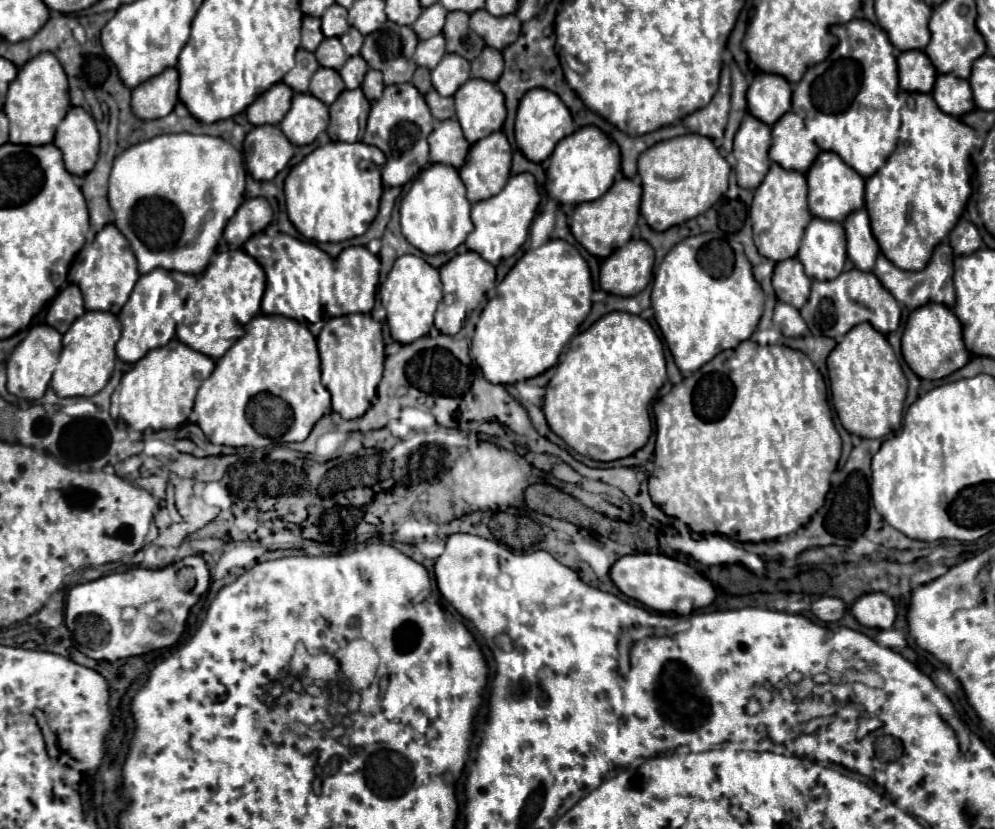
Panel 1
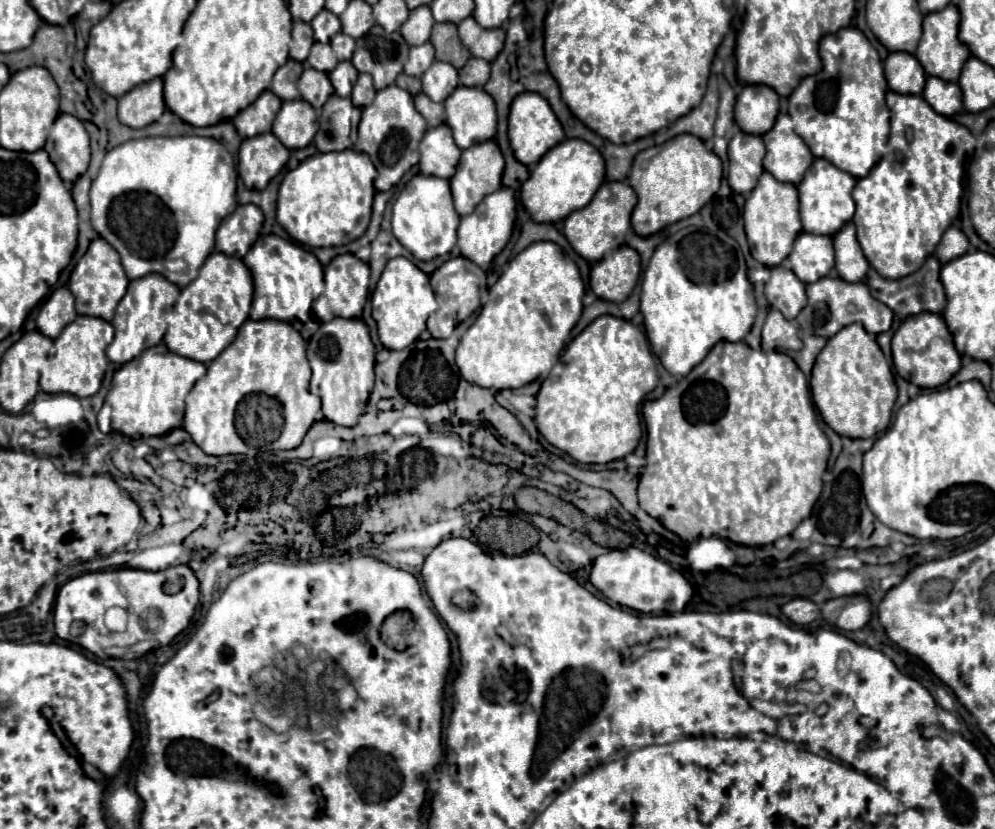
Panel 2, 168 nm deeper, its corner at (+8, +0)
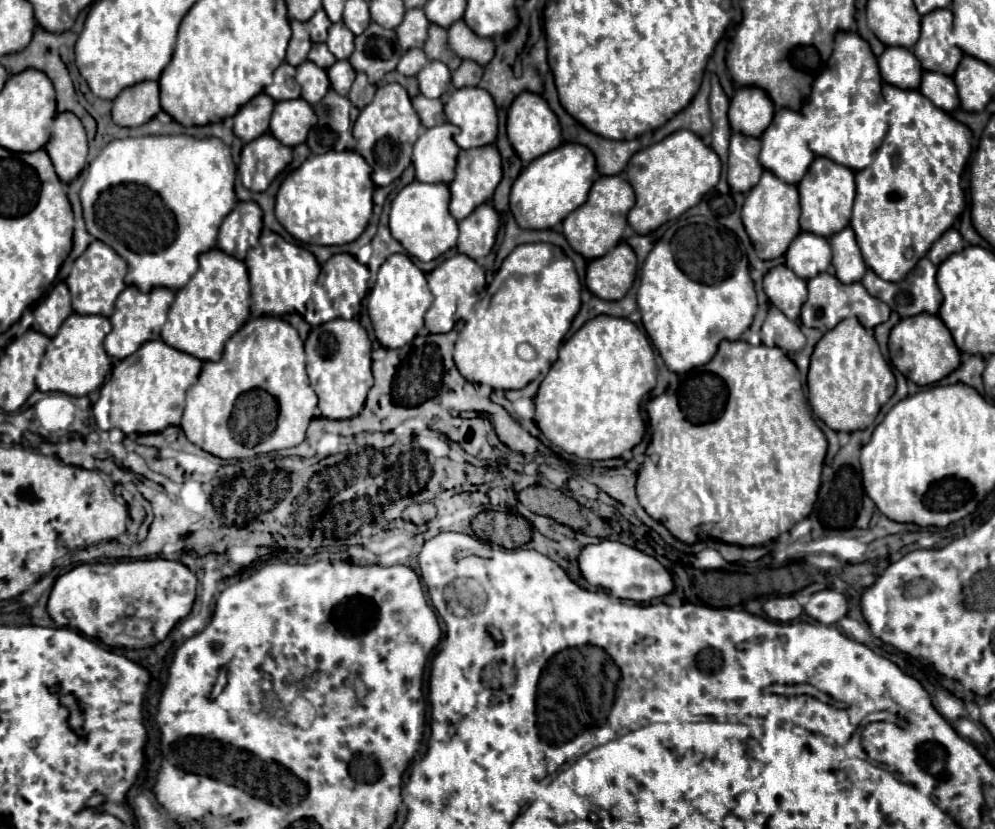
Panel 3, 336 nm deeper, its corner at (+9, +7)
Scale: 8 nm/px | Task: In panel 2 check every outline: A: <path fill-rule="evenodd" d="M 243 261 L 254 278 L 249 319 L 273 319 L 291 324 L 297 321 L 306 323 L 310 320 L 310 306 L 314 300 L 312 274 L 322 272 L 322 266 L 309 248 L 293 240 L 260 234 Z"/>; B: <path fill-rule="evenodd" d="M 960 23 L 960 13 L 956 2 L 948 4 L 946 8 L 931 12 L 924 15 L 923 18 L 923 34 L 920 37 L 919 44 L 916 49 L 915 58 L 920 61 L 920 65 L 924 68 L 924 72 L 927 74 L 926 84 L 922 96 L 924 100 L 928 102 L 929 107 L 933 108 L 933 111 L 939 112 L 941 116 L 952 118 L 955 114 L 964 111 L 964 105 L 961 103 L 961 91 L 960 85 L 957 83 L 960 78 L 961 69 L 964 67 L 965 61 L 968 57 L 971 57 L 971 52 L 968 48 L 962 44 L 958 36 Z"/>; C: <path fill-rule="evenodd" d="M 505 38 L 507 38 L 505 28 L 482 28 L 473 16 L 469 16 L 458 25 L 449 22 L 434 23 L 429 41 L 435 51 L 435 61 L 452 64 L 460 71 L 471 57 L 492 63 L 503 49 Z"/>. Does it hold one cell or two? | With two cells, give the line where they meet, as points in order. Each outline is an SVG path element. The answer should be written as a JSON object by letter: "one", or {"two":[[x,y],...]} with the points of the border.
{"A":"one","B":{"two":[[927,77],[935,75],[947,81],[956,82]]},"C":{"two":[[457,25],[456,34],[471,56]]}}

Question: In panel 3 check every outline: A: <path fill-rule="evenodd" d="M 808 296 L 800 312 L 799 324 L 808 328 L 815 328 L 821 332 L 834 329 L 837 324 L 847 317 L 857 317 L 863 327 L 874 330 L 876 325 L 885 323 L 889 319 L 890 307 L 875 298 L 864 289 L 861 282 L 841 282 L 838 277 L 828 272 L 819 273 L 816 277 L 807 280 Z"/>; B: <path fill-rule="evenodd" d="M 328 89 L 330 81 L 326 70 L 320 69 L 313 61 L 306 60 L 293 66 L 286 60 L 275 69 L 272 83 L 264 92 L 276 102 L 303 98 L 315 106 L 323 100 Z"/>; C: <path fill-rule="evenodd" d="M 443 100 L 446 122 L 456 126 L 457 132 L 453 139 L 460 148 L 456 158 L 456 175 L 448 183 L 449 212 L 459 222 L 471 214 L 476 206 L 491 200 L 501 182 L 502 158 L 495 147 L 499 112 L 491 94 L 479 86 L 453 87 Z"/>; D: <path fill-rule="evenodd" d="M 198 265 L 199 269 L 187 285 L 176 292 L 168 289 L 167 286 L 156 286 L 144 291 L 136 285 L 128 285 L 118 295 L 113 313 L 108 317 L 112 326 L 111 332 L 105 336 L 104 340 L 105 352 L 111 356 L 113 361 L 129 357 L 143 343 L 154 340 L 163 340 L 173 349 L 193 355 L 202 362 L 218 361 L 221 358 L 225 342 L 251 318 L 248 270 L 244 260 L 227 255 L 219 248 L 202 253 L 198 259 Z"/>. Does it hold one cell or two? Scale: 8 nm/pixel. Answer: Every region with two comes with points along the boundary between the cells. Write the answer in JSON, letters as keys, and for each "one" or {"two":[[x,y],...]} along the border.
{"A":"one","B":{"two":[[296,66],[294,78],[300,88],[300,97]]},"C":{"two":[[494,144],[475,145],[470,148],[460,149]]},"D":{"two":[[175,292],[168,308],[166,321],[160,328],[160,339]]}}

